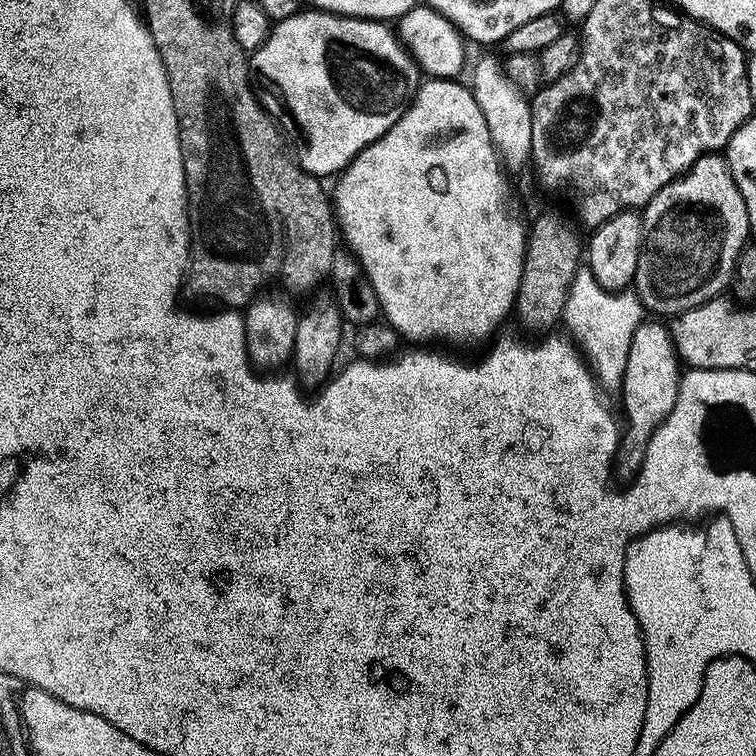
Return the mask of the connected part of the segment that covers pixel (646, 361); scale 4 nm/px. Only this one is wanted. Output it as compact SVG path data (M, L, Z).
M646 322L638 330L638 334L634 334L634 342L630 346L630 362L626 362L623 384L627 387L627 393L622 397L622 408L632 424L626 454L623 455L623 469L628 475L643 473L643 466L651 451L650 439L661 431L672 414L682 379L682 361L676 355L669 325L664 322L656 323L660 324Z

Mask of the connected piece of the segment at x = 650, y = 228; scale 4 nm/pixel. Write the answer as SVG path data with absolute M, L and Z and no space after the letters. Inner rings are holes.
M720 154L703 156L684 176L666 186L666 190L662 190L662 194L658 194L643 209L642 219L644 241L638 258L634 291L645 309L649 313L657 312L660 318L675 318L712 300L721 299L728 283L737 277L740 261L749 247L748 239L754 232L746 202L734 182L734 174L730 174L727 159Z

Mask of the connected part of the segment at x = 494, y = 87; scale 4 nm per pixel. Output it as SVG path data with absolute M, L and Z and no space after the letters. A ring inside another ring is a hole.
M494 56L479 60L474 70L472 89L475 101L482 109L490 127L491 140L494 142L501 159L507 164L529 165L533 150L533 110L529 95L522 91L509 78L503 61Z

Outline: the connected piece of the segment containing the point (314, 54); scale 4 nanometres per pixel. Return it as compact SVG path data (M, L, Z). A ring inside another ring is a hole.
M302 10L294 18L275 25L266 43L251 57L250 64L280 91L285 106L292 111L297 126L308 139L302 167L310 175L321 178L339 177L361 152L394 130L416 101L422 83L420 65L391 23L355 20L352 16L333 16L331 12L319 10Z

